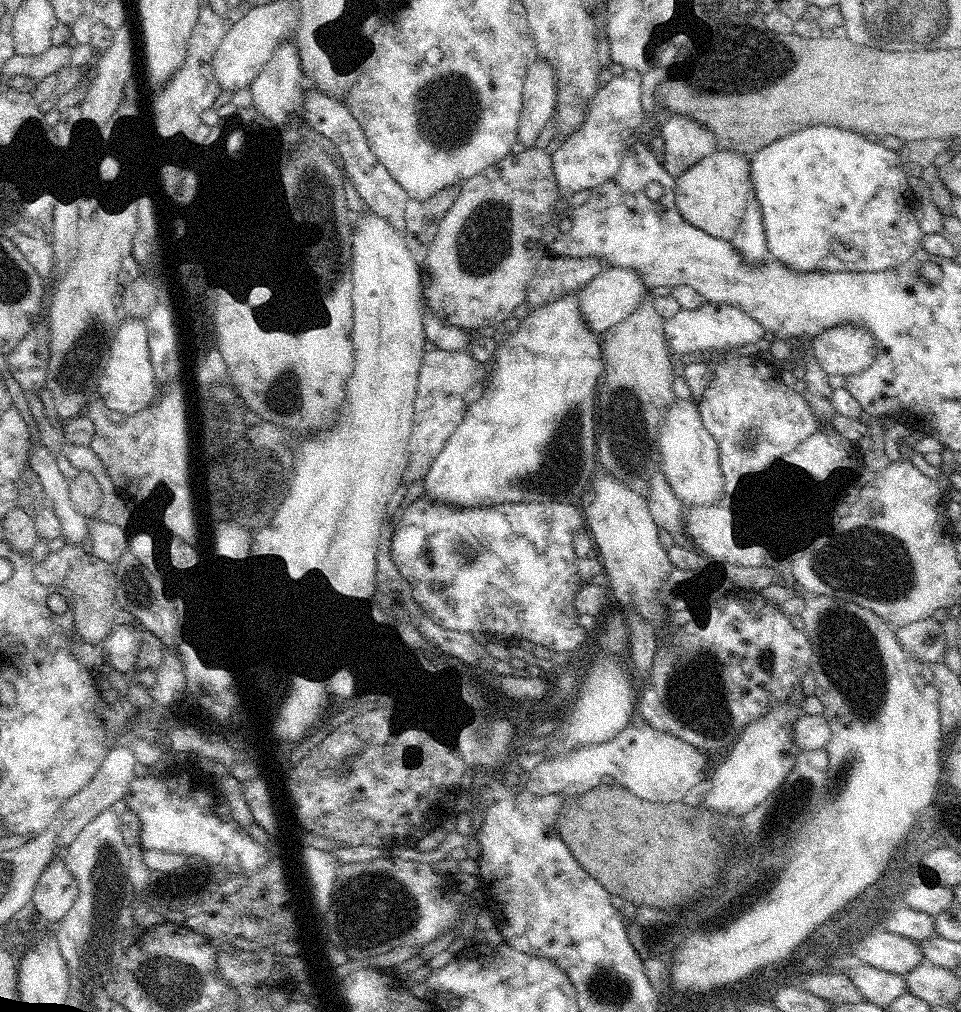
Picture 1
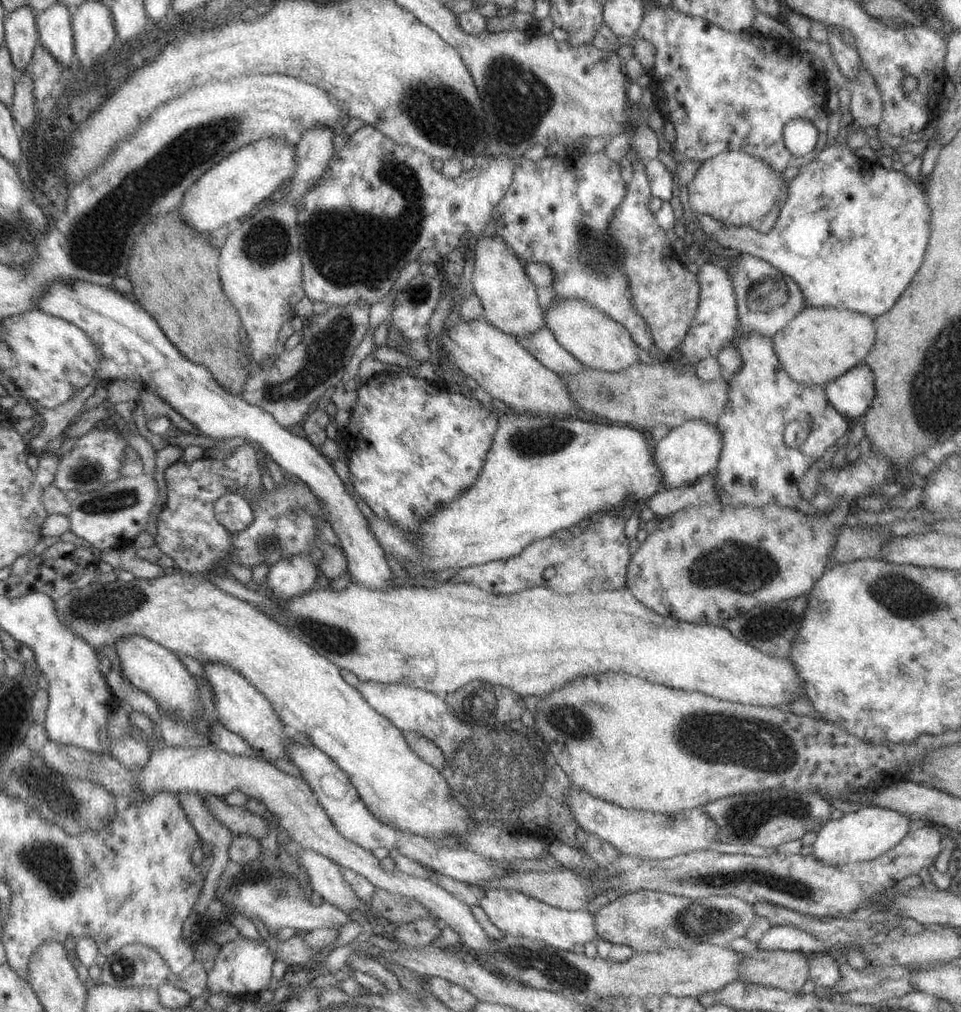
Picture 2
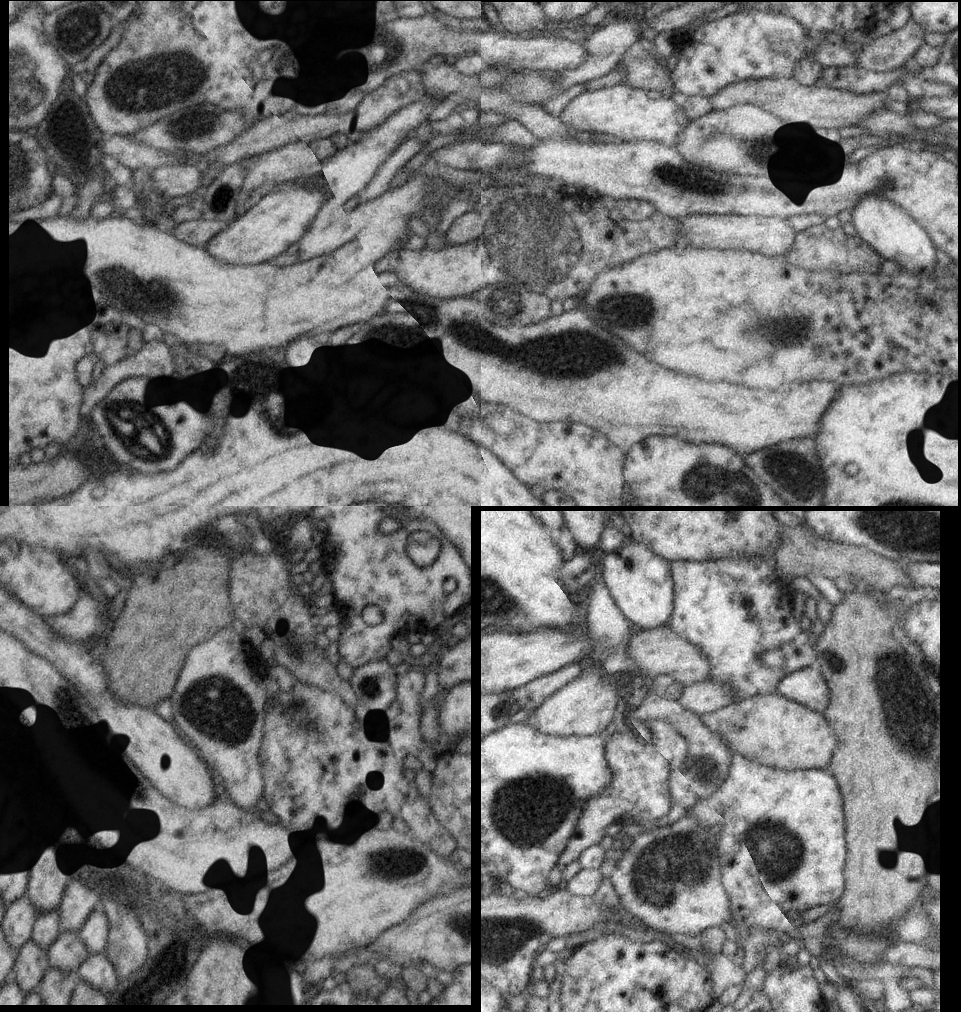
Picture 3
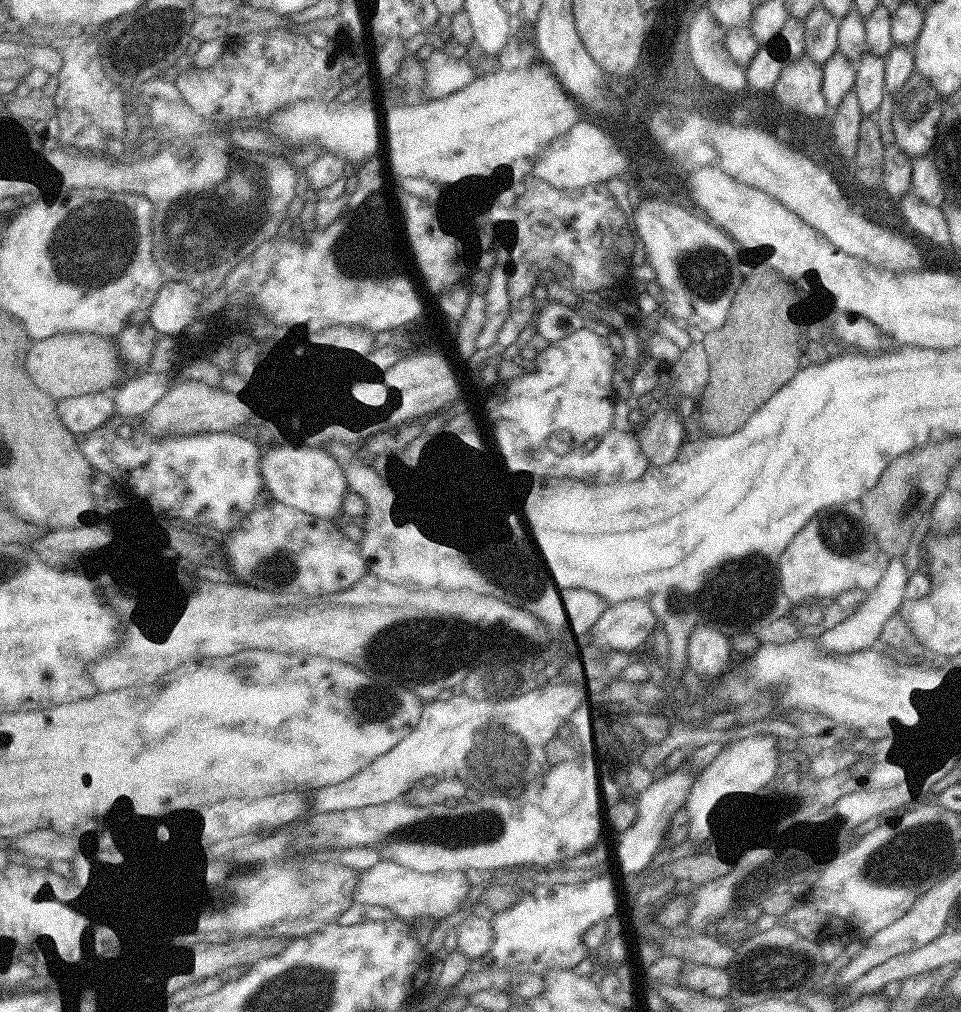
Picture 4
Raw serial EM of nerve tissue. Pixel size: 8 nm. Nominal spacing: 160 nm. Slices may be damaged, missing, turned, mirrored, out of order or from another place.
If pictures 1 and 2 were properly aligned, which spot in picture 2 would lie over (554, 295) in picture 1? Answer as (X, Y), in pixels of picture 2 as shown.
(697, 486)

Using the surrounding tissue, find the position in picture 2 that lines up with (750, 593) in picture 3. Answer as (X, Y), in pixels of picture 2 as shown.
(782, 485)

